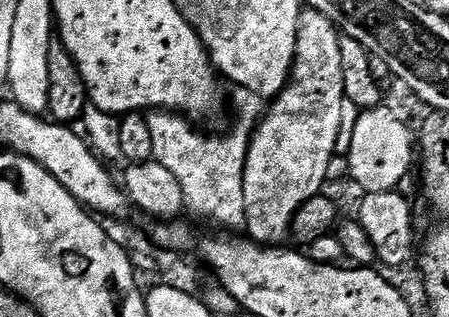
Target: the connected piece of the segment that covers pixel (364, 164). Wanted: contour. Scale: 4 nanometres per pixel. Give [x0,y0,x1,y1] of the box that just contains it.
[350,108,416,193]

